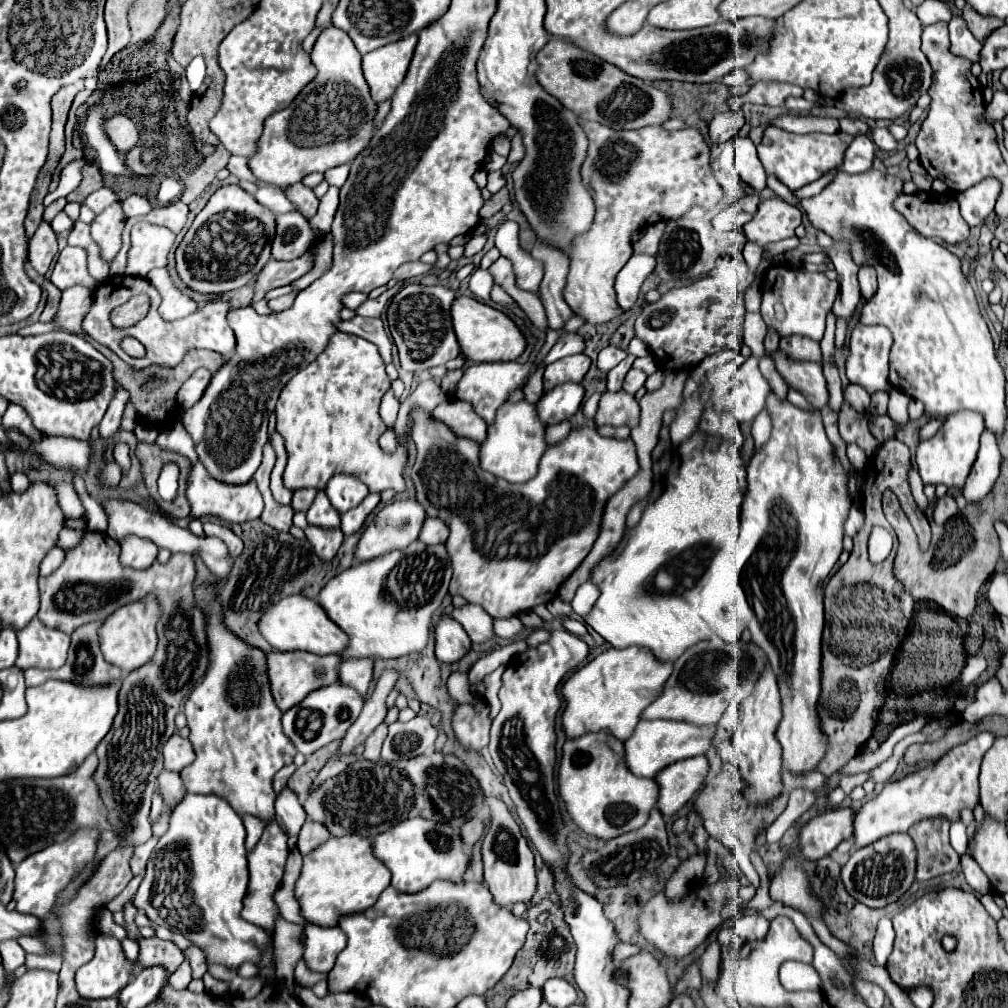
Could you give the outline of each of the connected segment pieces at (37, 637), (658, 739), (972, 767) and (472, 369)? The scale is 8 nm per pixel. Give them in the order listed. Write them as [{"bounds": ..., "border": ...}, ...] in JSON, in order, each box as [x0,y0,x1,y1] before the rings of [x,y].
[{"bounds":[16,618,70,670],"border":[[[32,618],[24,628],[16,632],[16,636],[18,636],[16,666],[20,670],[64,666],[70,648],[68,634],[46,628],[38,618]]]},{"bounds":[624,722,716,778],"border":[[[640,722],[634,734],[624,742],[626,768],[634,776],[654,778],[664,766],[678,762],[680,758],[692,758],[696,754],[706,754],[716,734],[714,726],[688,726],[688,722]]]},{"bounds":[854,732,994,848],"border":[[[982,732],[968,742],[952,748],[946,756],[942,756],[936,764],[922,768],[918,772],[908,774],[902,780],[888,782],[884,790],[874,796],[872,800],[864,802],[862,808],[854,816],[854,848],[868,846],[882,836],[894,834],[894,832],[906,832],[914,822],[944,814],[950,820],[958,820],[962,808],[974,808],[978,798],[978,770],[982,756],[992,746],[994,736],[988,732]]]},{"bounds":[456,362,534,422],"border":[[[482,362],[482,364],[470,364],[466,370],[464,370],[464,376],[458,384],[458,390],[456,390],[456,398],[460,400],[466,400],[474,406],[476,414],[482,416],[486,422],[492,422],[496,410],[500,408],[500,404],[504,404],[504,400],[508,398],[510,392],[514,392],[532,372],[534,372],[534,364],[532,362],[526,362],[526,364],[518,364],[518,362]]]}]

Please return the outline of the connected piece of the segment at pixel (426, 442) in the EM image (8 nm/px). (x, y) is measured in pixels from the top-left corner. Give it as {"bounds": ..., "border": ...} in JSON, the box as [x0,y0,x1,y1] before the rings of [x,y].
{"bounds":[410,406,640,618],"border":[[[420,406],[410,410],[410,416],[412,440],[416,444],[416,464],[410,470],[410,478],[416,486],[416,500],[428,516],[440,518],[450,530],[446,540],[446,550],[452,560],[448,592],[480,604],[492,618],[510,618],[522,610],[550,602],[558,594],[560,584],[592,550],[600,534],[606,502],[640,470],[636,446],[630,438],[604,438],[594,426],[582,426],[574,428],[562,442],[546,448],[538,464],[538,474],[532,480],[508,484],[480,470],[478,442],[456,436],[444,422],[432,418]]]}

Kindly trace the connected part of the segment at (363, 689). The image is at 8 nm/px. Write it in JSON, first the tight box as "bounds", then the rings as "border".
{"bounds":[338,658,372,694],"border":[[[362,658],[362,660],[346,660],[340,664],[338,676],[340,676],[340,684],[354,688],[358,694],[366,694],[368,686],[372,682],[372,660],[370,658]]]}

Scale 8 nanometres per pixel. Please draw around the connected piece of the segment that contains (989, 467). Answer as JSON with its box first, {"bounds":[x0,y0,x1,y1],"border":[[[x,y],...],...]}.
{"bounds":[964,430,1002,502],"border":[[[984,430],[980,438],[978,458],[964,484],[964,498],[968,502],[980,502],[992,490],[1000,474],[1000,460],[1002,458],[1000,458],[1000,450],[994,434],[988,434],[988,430]]]}

